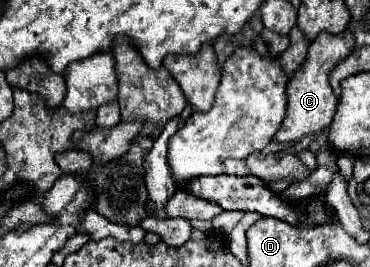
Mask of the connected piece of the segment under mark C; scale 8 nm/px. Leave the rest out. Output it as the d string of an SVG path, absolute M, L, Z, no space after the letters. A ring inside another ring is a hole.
M320 33L308 47L306 61L300 65L300 69L294 73L294 77L288 81L288 109L286 117L282 121L282 127L274 135L274 141L278 143L296 143L306 135L314 135L322 129L326 129L332 123L332 117L336 113L338 99L332 93L332 87L328 83L328 73L332 67L344 59L352 51L352 33L340 33L340 35L330 35L330 33Z

